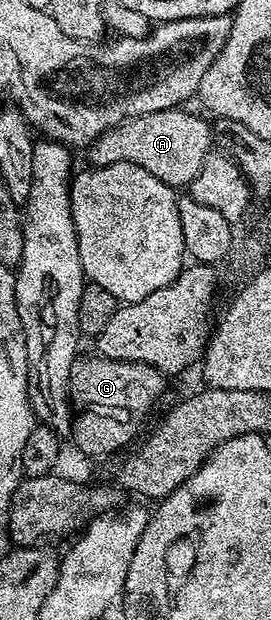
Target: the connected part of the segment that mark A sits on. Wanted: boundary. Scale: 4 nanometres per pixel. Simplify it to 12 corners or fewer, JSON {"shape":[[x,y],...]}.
{"shape":[[183,107],[122,122],[88,145],[95,167],[134,162],[180,190],[214,128]]}

